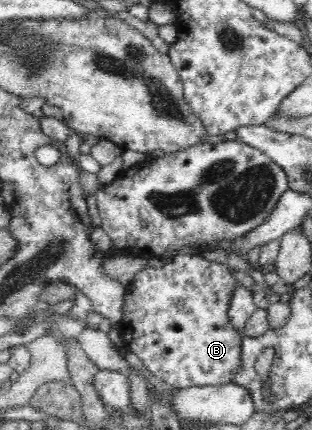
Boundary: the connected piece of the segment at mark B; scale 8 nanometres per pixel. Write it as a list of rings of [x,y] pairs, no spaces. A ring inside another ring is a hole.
[[[179,253],[167,259],[161,268],[145,267],[126,288],[123,319],[118,321],[124,351],[134,353],[147,370],[174,389],[233,383],[232,374],[240,365],[244,336],[232,329],[227,315],[232,289],[238,283],[234,274],[227,264],[188,253]]]

